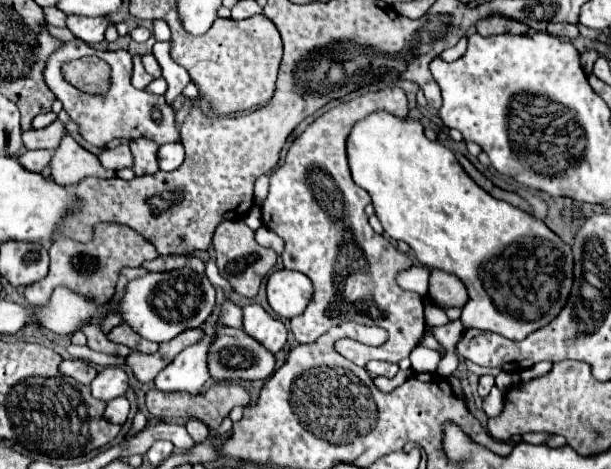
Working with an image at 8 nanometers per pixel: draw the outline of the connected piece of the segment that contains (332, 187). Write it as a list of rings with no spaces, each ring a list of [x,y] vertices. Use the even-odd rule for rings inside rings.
[[[386,87],[382,91],[366,93],[340,103],[320,115],[302,135],[294,139],[284,165],[270,175],[270,193],[262,205],[264,225],[286,243],[282,253],[284,267],[302,271],[314,283],[314,297],[310,305],[290,323],[296,341],[314,343],[332,325],[342,321],[378,325],[388,331],[388,341],[382,347],[368,347],[352,339],[338,341],[338,353],[360,367],[372,359],[398,363],[412,353],[426,331],[422,297],[412,291],[402,291],[402,287],[396,285],[396,275],[408,269],[412,261],[386,237],[372,231],[368,215],[364,213],[370,197],[352,181],[348,169],[346,139],[350,127],[374,111],[408,117],[406,93],[400,87]]]

